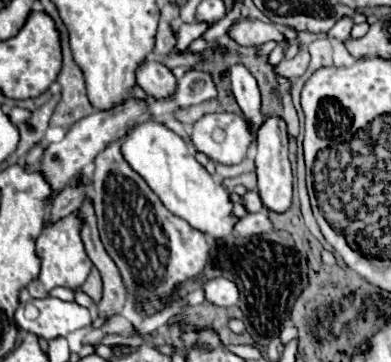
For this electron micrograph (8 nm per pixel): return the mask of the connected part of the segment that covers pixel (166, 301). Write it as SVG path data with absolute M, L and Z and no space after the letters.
M124 139L112 141L94 159L92 205L106 253L116 263L126 289L136 293L136 305L140 305L142 315L150 317L174 303L174 293L186 279L204 271L210 247L204 233L172 215L148 183L124 161L120 141Z

